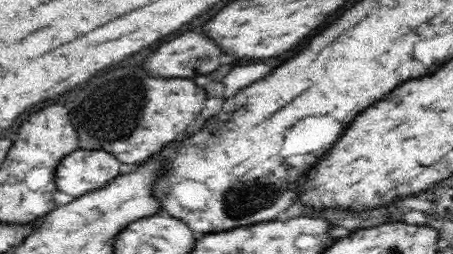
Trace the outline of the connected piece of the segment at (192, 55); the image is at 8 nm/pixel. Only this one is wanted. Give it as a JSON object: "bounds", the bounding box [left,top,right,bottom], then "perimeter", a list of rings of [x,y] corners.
{"bounds":[146,32,222,78],"perimeter":[[[188,32],[176,40],[162,44],[146,60],[146,70],[152,76],[182,76],[192,78],[198,74],[210,74],[220,66],[222,50],[212,38],[200,32]]]}

